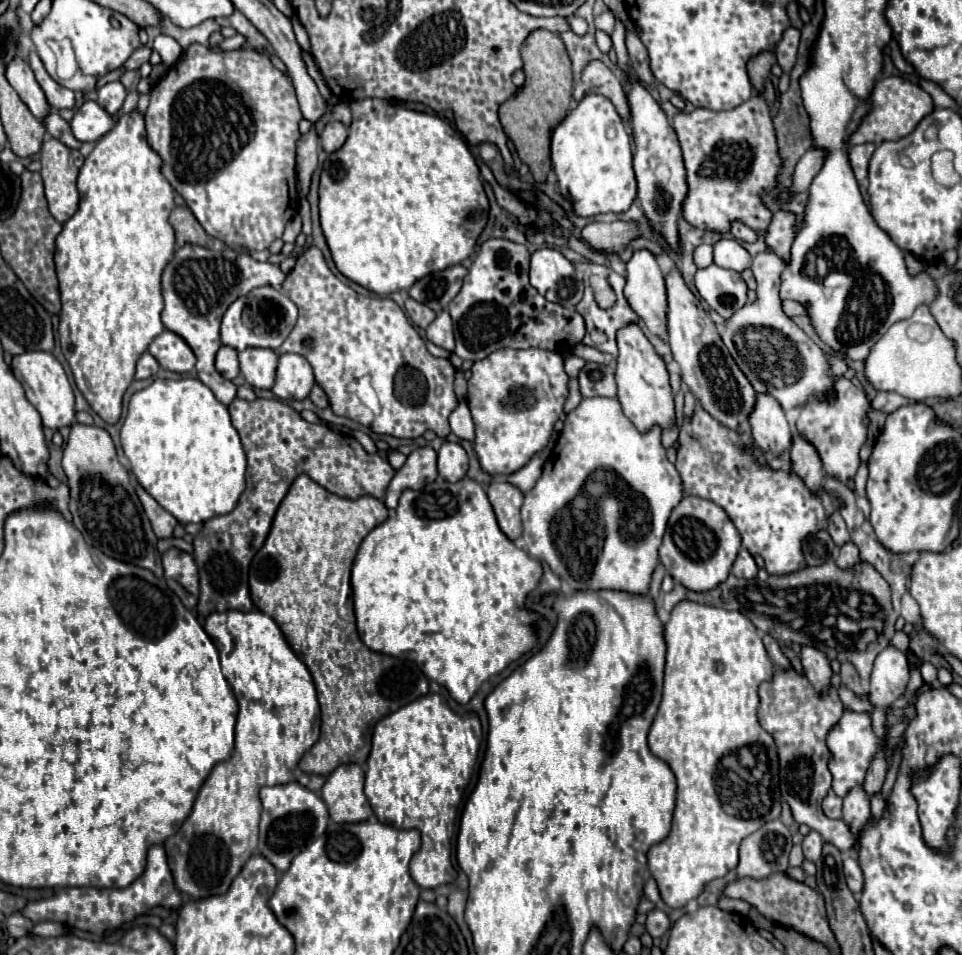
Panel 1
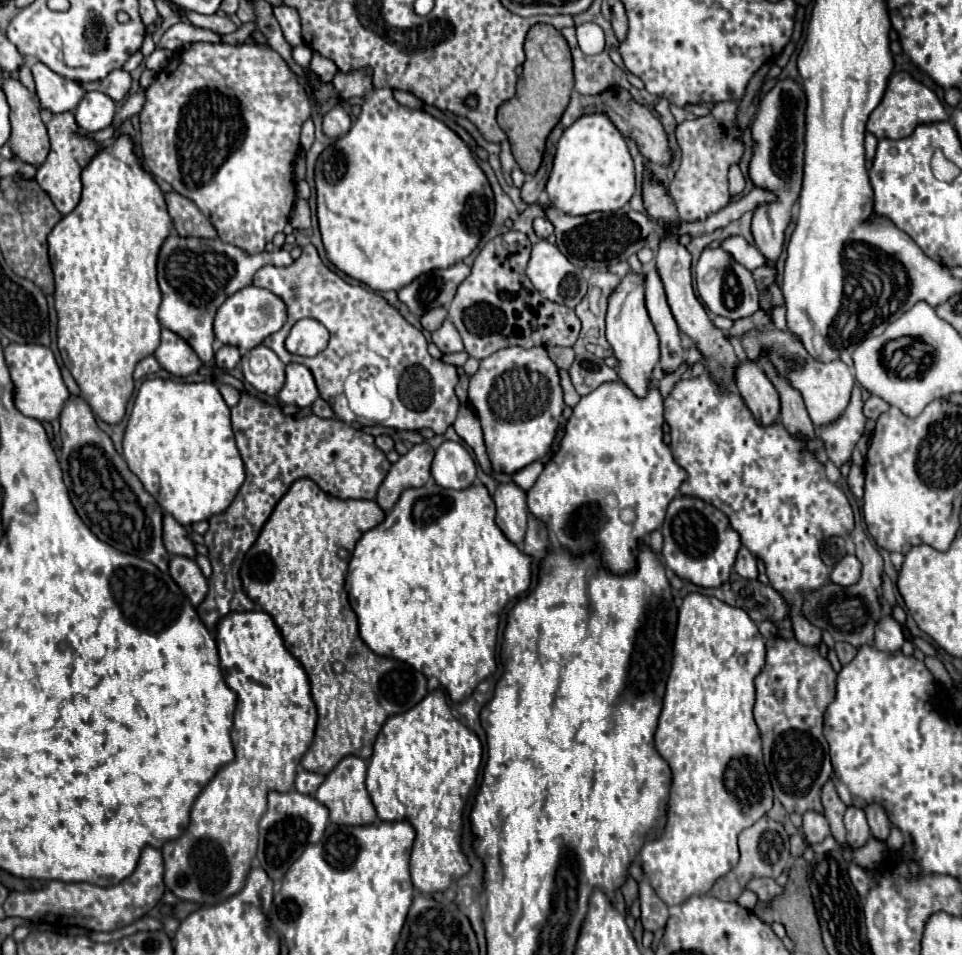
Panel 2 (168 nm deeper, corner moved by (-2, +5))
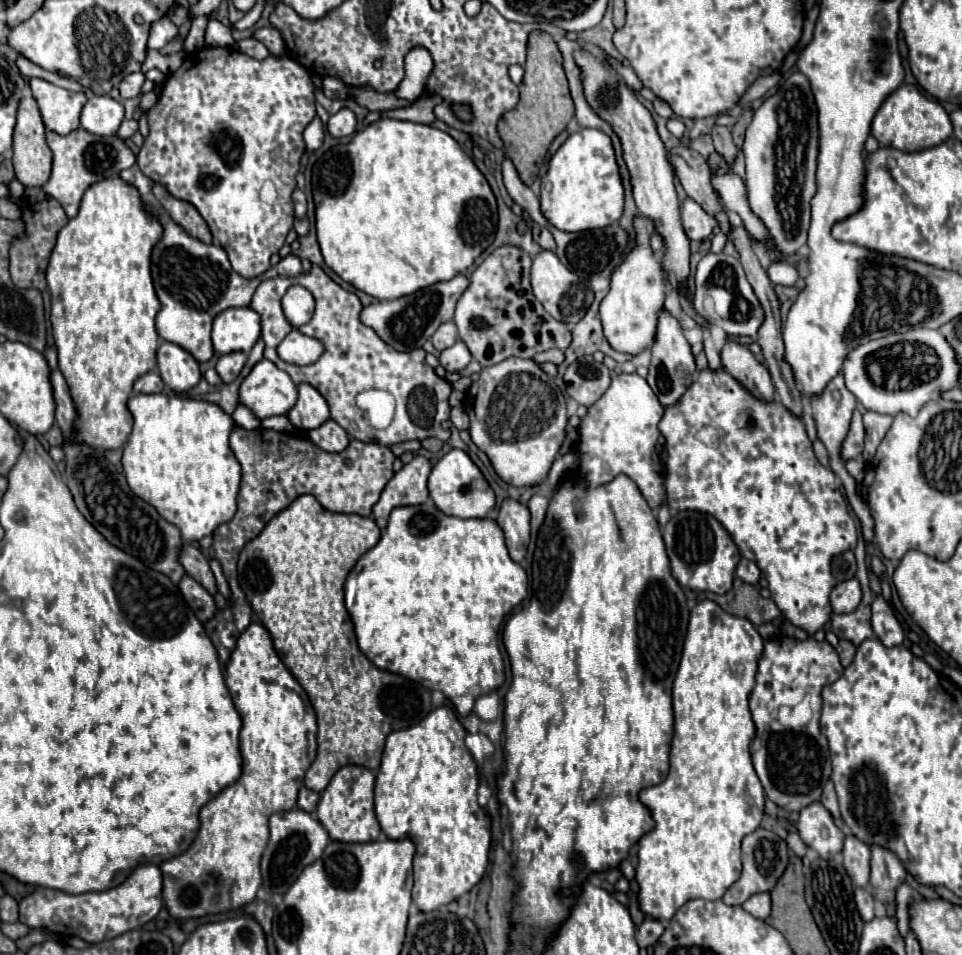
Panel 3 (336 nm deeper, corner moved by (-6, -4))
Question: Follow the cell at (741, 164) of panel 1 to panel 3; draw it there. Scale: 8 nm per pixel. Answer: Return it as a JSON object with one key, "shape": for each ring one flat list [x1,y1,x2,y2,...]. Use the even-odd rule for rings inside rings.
{"shape":[[686,198,682,202,682,222,684,222,686,236,690,240,698,240,698,242,710,238,712,232,718,228,718,220,712,214,708,214,692,198]]}

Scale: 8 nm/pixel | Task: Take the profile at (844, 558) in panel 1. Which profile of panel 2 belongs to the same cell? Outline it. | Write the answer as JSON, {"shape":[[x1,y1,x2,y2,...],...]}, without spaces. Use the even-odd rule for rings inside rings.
{"shape":[[846,555,834,569,830,575,832,583,840,585,840,587,850,587,854,583,858,583,860,579,860,561,854,555]]}

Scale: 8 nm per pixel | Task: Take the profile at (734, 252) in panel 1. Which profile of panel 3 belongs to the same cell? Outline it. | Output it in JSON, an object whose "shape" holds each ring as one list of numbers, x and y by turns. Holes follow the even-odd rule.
{"shape":[[774,260,768,268,768,278,772,284,784,284,784,286,794,286,796,280,800,278,796,268,788,264,786,260]]}

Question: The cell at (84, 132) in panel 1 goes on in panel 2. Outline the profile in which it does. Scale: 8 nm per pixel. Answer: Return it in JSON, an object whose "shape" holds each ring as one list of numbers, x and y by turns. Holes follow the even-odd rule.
{"shape":[[88,91,82,101,78,103,78,109,74,111,74,117,86,133,96,133,100,129,106,129,116,113,116,103,102,91]]}

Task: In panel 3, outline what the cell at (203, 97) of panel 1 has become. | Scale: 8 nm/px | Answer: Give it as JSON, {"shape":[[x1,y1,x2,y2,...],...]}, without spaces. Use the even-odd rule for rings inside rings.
{"shape":[[204,48,196,56,186,56,182,66,164,80,164,86,162,86,162,92,160,92,156,106,148,110,150,134,144,140,144,146,140,148,138,166,152,182,162,184,174,198,190,202,192,206,196,206,196,210,202,214,202,218,210,226,214,240,228,252,232,268,238,274,242,274,244,278,256,278,270,268,270,256,276,254,284,246,286,236,292,228,292,222,294,222,292,192,296,190,296,174,298,174,300,158,304,154,302,132,312,122,314,116,316,116,314,86,310,82,310,74,304,66,294,62,290,56,268,56,264,60,256,60,256,58,250,58,250,56,246,56,234,48]]}

